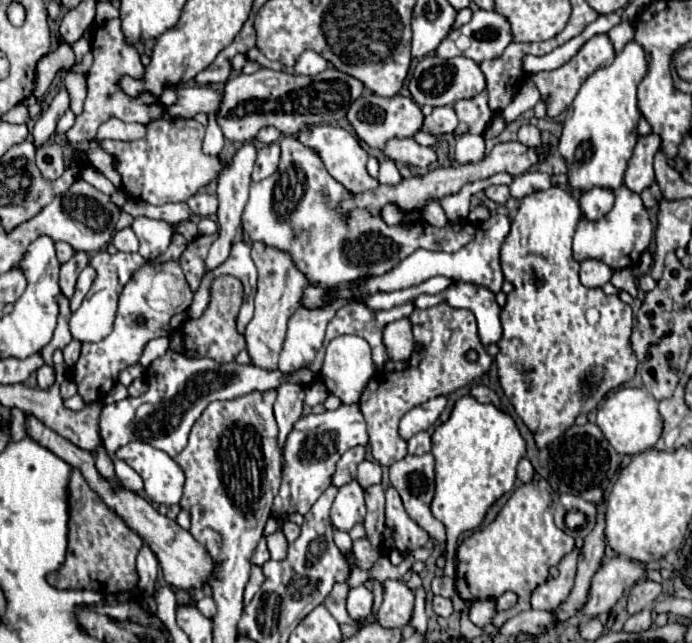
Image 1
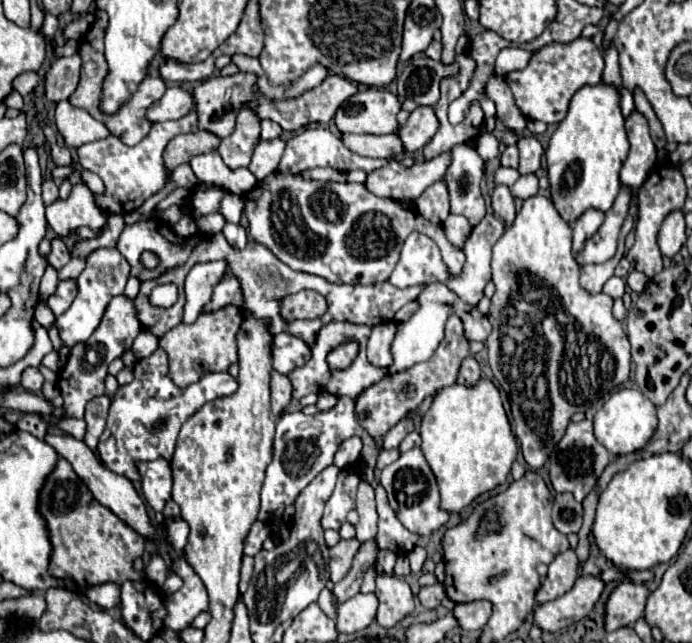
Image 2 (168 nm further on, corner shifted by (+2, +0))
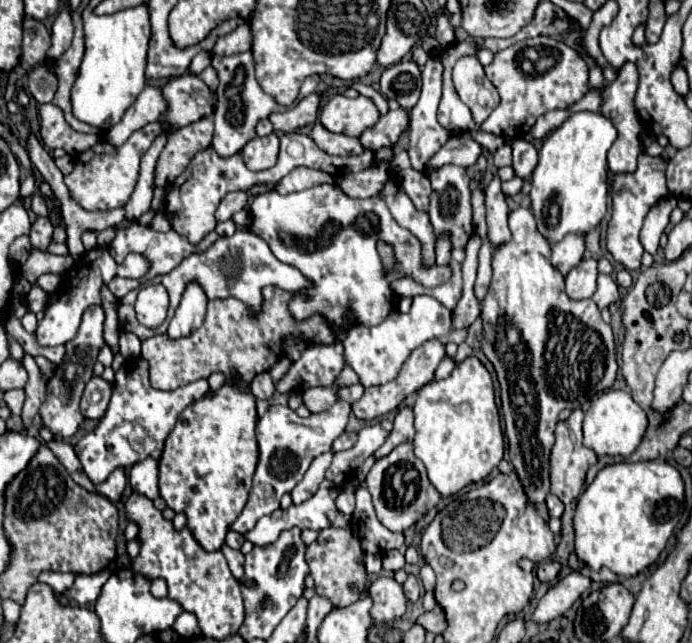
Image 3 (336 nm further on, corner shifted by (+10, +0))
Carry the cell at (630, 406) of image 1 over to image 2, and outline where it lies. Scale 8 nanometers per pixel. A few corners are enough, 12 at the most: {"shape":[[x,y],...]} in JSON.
{"shape":[[618,390],[594,416],[596,440],[614,456],[648,444],[656,406]]}

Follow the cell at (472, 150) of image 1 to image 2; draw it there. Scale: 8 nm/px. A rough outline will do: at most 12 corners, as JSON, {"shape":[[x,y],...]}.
{"shape":[[472,144],[452,148],[444,176],[450,212],[472,226],[486,216],[484,160]]}

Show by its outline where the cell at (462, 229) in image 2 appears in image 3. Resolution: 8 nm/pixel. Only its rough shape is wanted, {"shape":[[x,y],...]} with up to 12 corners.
{"shape":[[450,232],[436,240],[436,264],[448,264],[452,254]]}

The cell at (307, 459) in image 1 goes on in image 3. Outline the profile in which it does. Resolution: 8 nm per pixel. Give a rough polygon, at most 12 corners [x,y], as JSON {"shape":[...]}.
{"shape":[[338,400],[300,418],[270,406],[256,426],[250,498],[232,524],[246,534],[280,508],[322,452],[346,430]]}

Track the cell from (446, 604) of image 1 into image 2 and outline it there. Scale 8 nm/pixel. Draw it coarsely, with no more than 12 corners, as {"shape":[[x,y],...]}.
{"shape":[[442,584],[422,586],[418,600],[424,608],[440,606]]}

